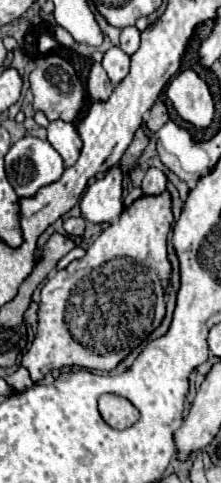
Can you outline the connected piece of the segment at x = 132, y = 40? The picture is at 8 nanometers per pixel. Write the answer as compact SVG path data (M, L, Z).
M126 26L122 28L122 34L120 34L120 48L126 52L126 54L134 54L140 46L140 30L136 26Z

